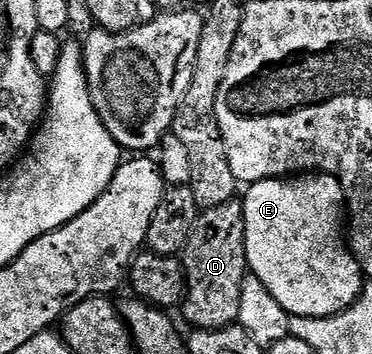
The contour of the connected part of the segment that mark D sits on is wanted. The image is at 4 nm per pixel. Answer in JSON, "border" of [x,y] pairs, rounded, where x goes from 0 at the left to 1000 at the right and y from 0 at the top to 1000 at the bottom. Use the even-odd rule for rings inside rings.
{"border":[[[637,559],[597,582],[551,588],[522,627],[522,650],[489,715],[500,822],[489,884],[519,929],[621,927],[640,907],[651,797],[667,768],[661,729],[661,605],[656,568]]]}

